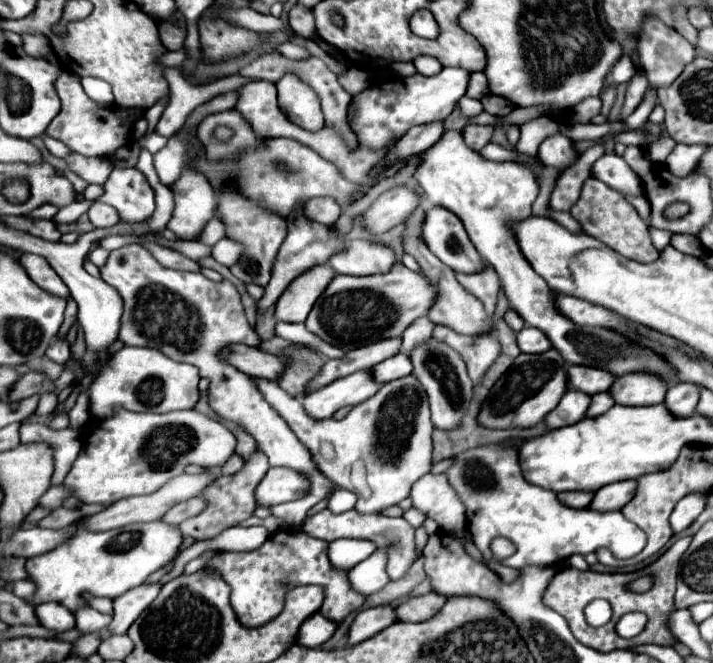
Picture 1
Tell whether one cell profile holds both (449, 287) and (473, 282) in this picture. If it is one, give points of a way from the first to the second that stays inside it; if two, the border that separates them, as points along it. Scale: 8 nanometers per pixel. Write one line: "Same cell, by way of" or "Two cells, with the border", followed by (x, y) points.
Two cells, with the border (455, 272), (457, 281), (472, 296), (475, 296), (482, 302), (487, 315), (491, 317)

